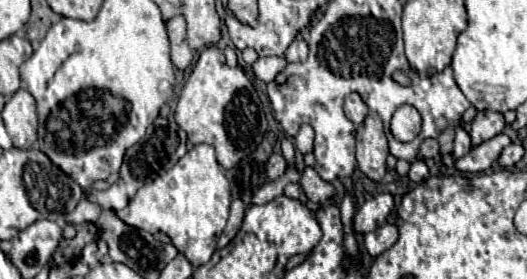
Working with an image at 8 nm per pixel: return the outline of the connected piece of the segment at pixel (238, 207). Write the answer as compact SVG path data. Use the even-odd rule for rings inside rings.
M233 200L230 206L227 226L225 226L225 230L223 230L223 234L221 234L219 242L217 242L217 248L219 248L219 250L225 248L225 246L235 238L235 234L239 232L241 224L243 224L243 216L245 216L245 204L243 204L241 200Z

